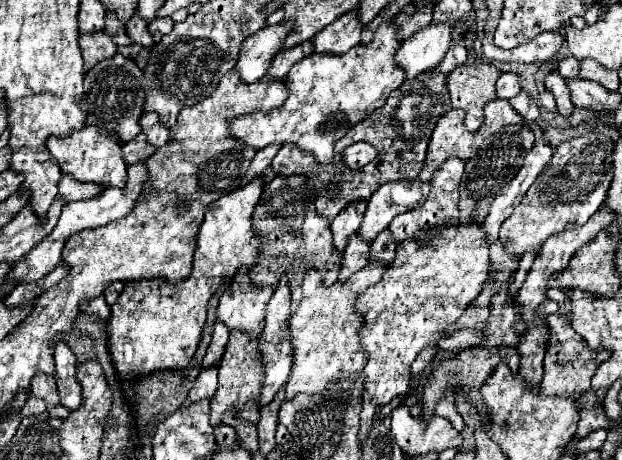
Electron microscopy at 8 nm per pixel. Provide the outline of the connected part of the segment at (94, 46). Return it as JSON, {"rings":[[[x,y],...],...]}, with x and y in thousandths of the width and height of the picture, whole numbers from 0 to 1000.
{"rings":[[[146,70],[146,74],[130,74],[127,78],[127,100],[137,135],[137,157],[146,152],[153,139],[159,139],[169,126],[178,126],[188,113],[188,96],[178,87],[175,74],[169,70]]]}

